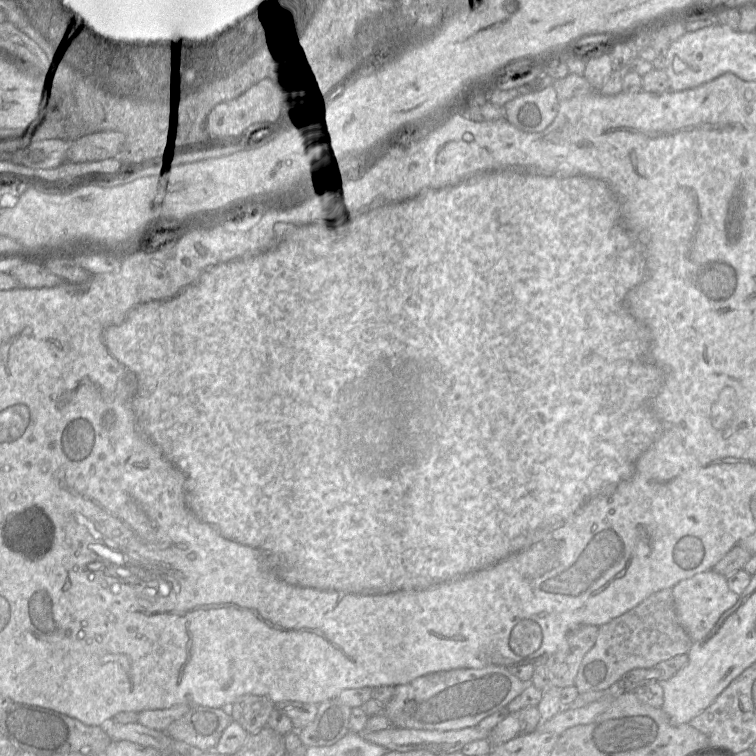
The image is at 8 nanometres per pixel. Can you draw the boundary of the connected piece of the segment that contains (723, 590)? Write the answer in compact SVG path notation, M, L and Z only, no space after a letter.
M714 570L698 573L672 587L674 606L679 623L693 641L704 638L721 615L735 605L739 595L728 587L727 578Z

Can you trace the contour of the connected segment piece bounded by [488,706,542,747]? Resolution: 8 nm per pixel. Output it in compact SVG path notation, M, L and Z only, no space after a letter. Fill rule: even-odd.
M530 706L510 712L489 733L488 740L492 747L505 743L519 735L528 734L537 729L541 723L537 706Z

